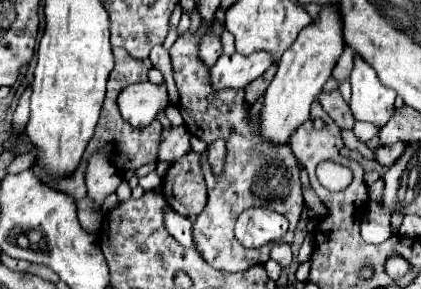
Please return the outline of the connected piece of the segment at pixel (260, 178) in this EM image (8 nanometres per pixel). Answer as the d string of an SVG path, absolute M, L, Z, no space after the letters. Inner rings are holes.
M202 19L196 33L188 29L176 39L176 43L170 49L170 57L174 65L174 81L180 93L178 109L184 117L188 133L202 139L206 145L210 145L218 137L224 137L228 145L226 167L220 177L214 177L210 171L210 165L202 163L202 175L208 185L208 205L194 223L196 249L216 269L236 273L236 271L248 269L250 265L268 261L268 251L270 251L270 245L260 247L260 249L246 249L234 239L234 223L238 215L248 207L268 207L278 213L284 213L284 217L290 221L286 243L292 243L294 229L304 209L304 197L302 197L302 185L300 185L300 163L290 143L280 145L280 143L264 139L258 133L260 119L258 115L256 119L250 117L250 105L246 105L244 89L216 91L210 83L210 69L200 61L198 45L206 33L216 33L220 37L222 31L224 31L224 25L220 21L214 19L212 23L206 23Z

